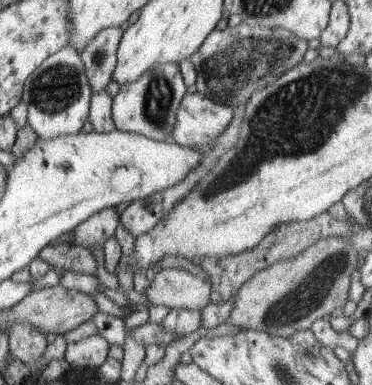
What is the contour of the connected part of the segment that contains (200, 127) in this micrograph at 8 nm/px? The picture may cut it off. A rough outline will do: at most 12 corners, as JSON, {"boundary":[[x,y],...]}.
{"boundary":[[198,92],[183,97],[172,131],[183,147],[213,145],[234,117]]}

